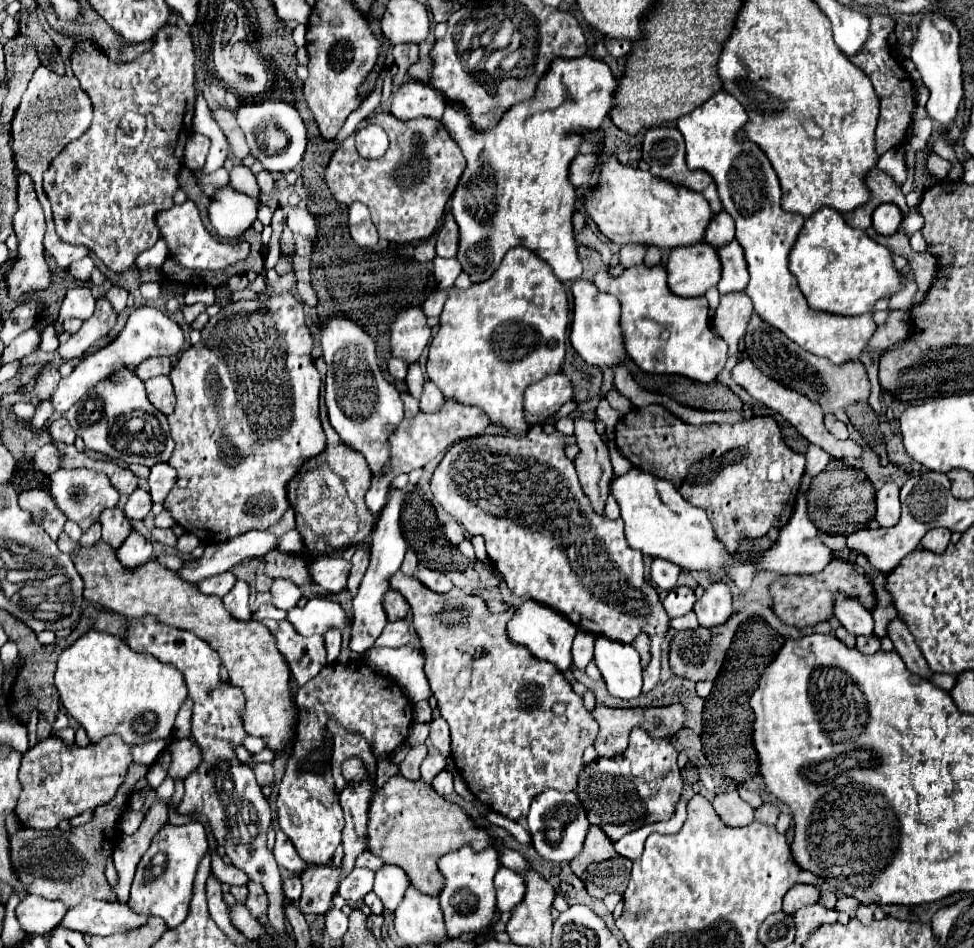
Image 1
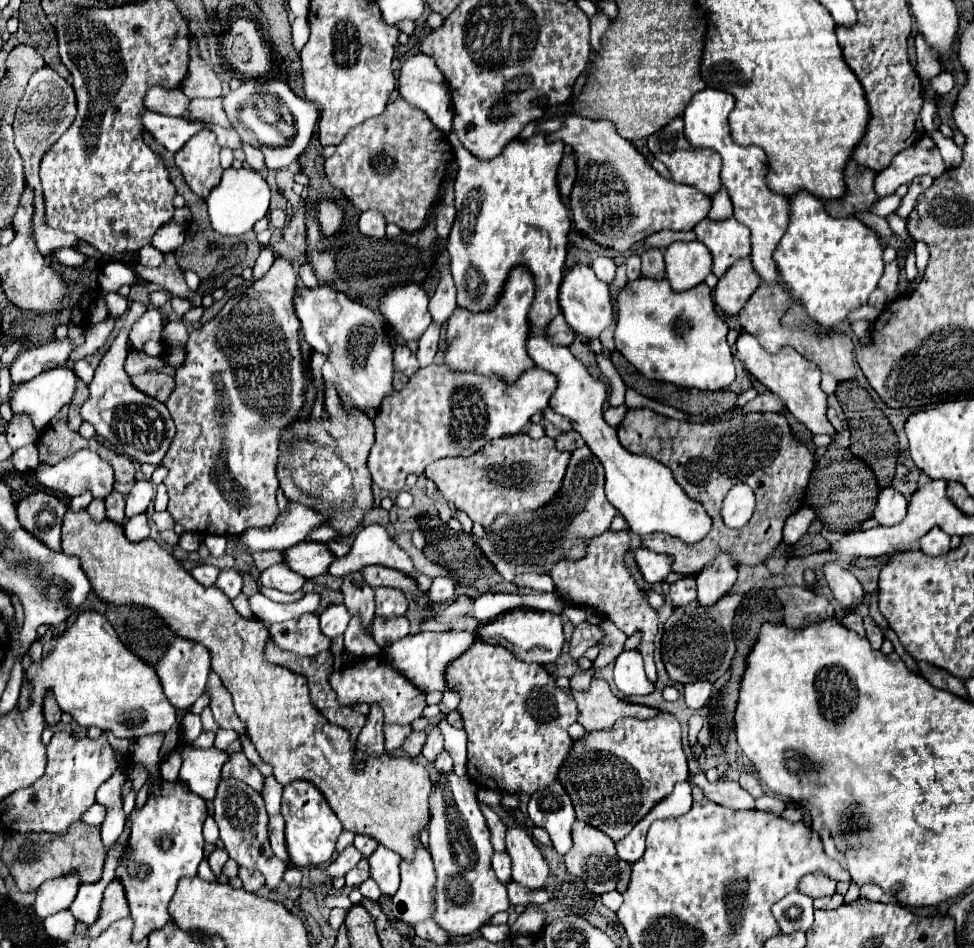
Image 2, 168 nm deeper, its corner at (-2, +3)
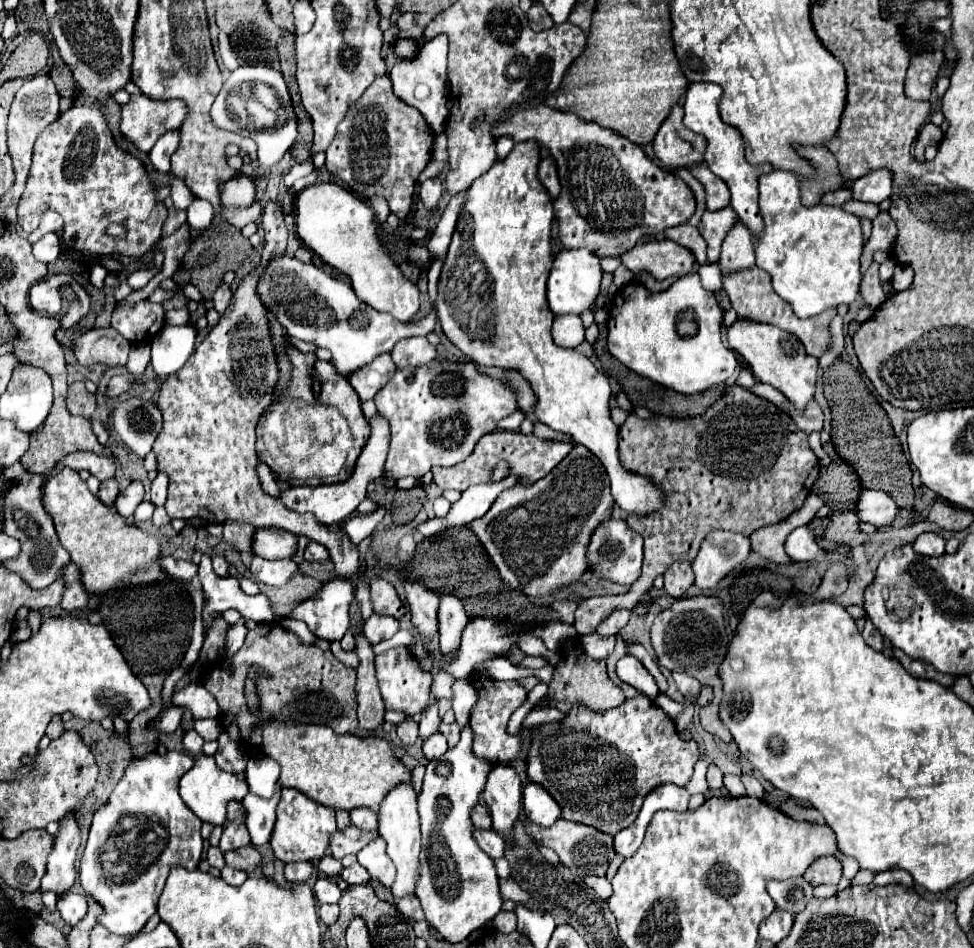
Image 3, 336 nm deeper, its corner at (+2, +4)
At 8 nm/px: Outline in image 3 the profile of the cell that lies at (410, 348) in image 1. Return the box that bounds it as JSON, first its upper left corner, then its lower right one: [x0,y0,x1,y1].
[295,183,419,323]

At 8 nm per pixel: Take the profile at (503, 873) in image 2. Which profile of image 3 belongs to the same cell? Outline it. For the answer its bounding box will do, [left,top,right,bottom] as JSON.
[475,829,505,861]

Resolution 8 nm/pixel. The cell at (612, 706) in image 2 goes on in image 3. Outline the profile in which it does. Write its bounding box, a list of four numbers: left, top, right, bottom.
[547,639,627,713]

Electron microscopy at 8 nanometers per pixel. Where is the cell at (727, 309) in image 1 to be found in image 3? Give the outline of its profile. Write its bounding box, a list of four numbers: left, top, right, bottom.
[719,223,755,275]

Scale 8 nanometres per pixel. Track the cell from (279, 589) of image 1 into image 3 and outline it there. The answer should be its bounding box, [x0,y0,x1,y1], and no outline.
[251,555,297,587]

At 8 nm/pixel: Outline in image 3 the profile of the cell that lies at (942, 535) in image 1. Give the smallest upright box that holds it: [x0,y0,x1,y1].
[913,531,945,555]

